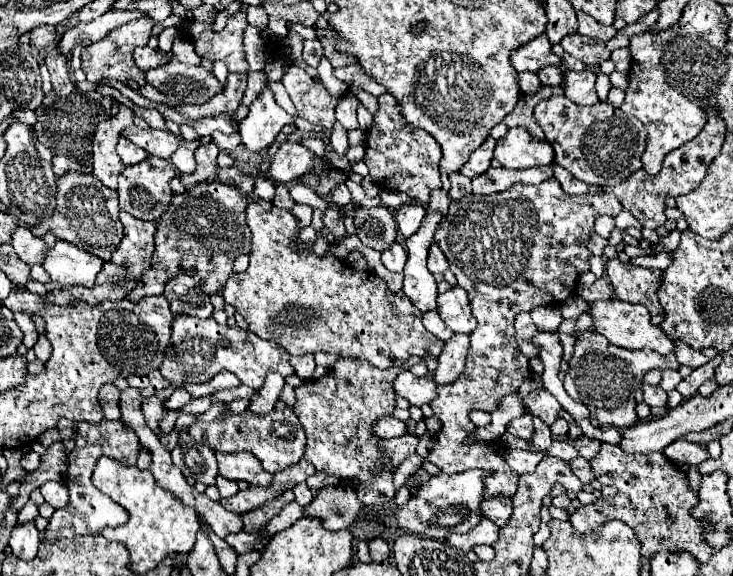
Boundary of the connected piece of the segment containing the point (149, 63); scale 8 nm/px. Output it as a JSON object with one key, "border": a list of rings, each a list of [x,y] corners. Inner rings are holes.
{"border":[[[137,47],[133,53],[133,59],[139,69],[149,71],[149,69],[155,69],[157,65],[165,65],[169,55],[165,55],[163,51],[153,51],[149,47]]]}

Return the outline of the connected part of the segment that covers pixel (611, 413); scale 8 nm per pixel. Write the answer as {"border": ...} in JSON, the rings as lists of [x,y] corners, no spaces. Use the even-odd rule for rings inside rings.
{"border":[[[583,331],[581,337],[575,343],[573,357],[569,359],[569,369],[565,373],[565,391],[575,399],[587,405],[591,411],[589,421],[593,427],[617,427],[627,429],[635,425],[637,413],[635,413],[635,389],[641,383],[645,371],[649,369],[673,369],[678,370],[676,355],[671,353],[667,357],[659,353],[642,349],[630,351],[611,345],[603,335],[595,331]]]}

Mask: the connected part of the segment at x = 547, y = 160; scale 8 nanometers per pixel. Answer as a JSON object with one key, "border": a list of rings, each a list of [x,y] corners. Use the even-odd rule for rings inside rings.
{"border":[[[513,127],[497,141],[495,159],[507,169],[527,169],[553,163],[553,147],[545,139],[533,137],[523,127]]]}

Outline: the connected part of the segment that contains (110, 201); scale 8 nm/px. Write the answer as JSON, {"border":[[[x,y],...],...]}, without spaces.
{"border":[[[67,173],[57,179],[57,209],[49,221],[31,229],[37,237],[43,237],[47,231],[53,231],[55,237],[77,245],[79,249],[93,253],[101,259],[109,259],[123,239],[123,227],[119,221],[117,193],[105,187],[97,177]]]}

